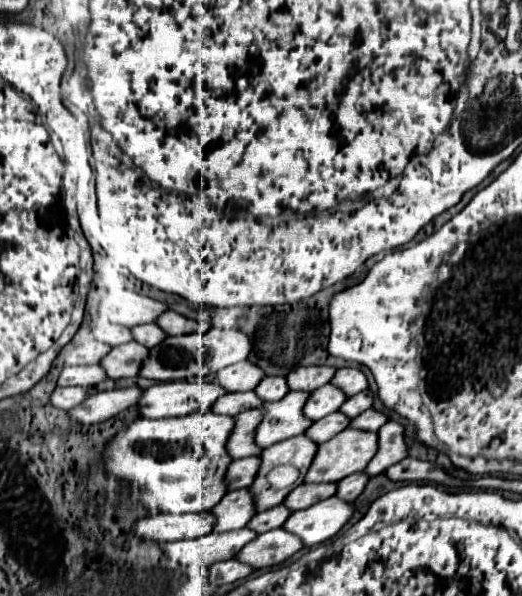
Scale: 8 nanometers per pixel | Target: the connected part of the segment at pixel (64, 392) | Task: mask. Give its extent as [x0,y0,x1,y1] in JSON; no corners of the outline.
[51,387,87,409]

